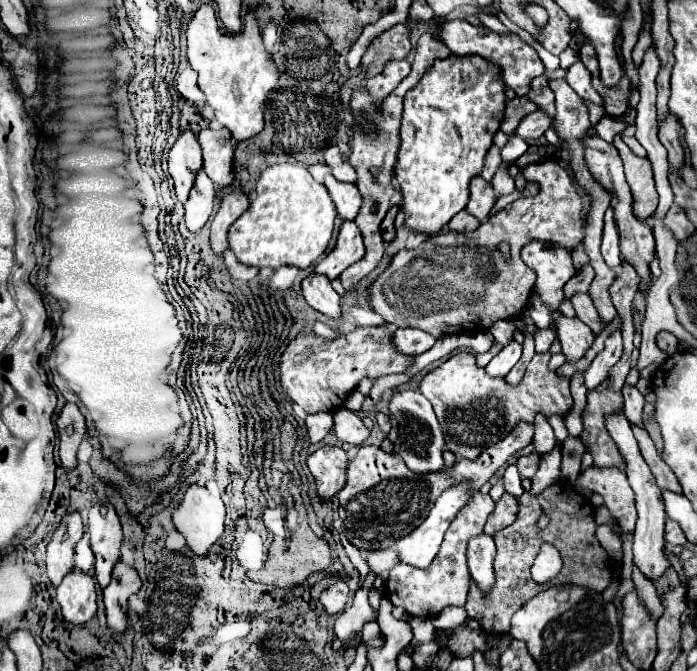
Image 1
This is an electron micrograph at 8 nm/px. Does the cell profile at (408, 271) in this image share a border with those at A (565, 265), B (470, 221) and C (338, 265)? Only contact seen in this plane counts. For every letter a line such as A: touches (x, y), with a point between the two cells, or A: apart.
A: touches (531, 267)
B: touches (464, 232)
C: apart

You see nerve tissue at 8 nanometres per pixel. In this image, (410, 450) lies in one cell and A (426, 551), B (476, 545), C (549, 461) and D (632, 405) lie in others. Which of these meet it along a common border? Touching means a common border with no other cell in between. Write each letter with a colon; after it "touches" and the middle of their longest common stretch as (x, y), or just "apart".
A: apart
B: apart
C: apart
D: apart

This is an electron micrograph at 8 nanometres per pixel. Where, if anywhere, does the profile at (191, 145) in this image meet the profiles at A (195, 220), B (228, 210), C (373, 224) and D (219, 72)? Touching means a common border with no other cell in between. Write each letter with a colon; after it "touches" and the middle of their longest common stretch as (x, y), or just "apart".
A: touches (191, 184)
B: apart
C: apart
D: apart

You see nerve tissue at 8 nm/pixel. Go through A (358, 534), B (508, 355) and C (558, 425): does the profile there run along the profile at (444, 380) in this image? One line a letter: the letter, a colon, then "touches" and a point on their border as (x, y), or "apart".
A: touches (495, 443)
B: touches (491, 375)
C: touches (555, 415)

